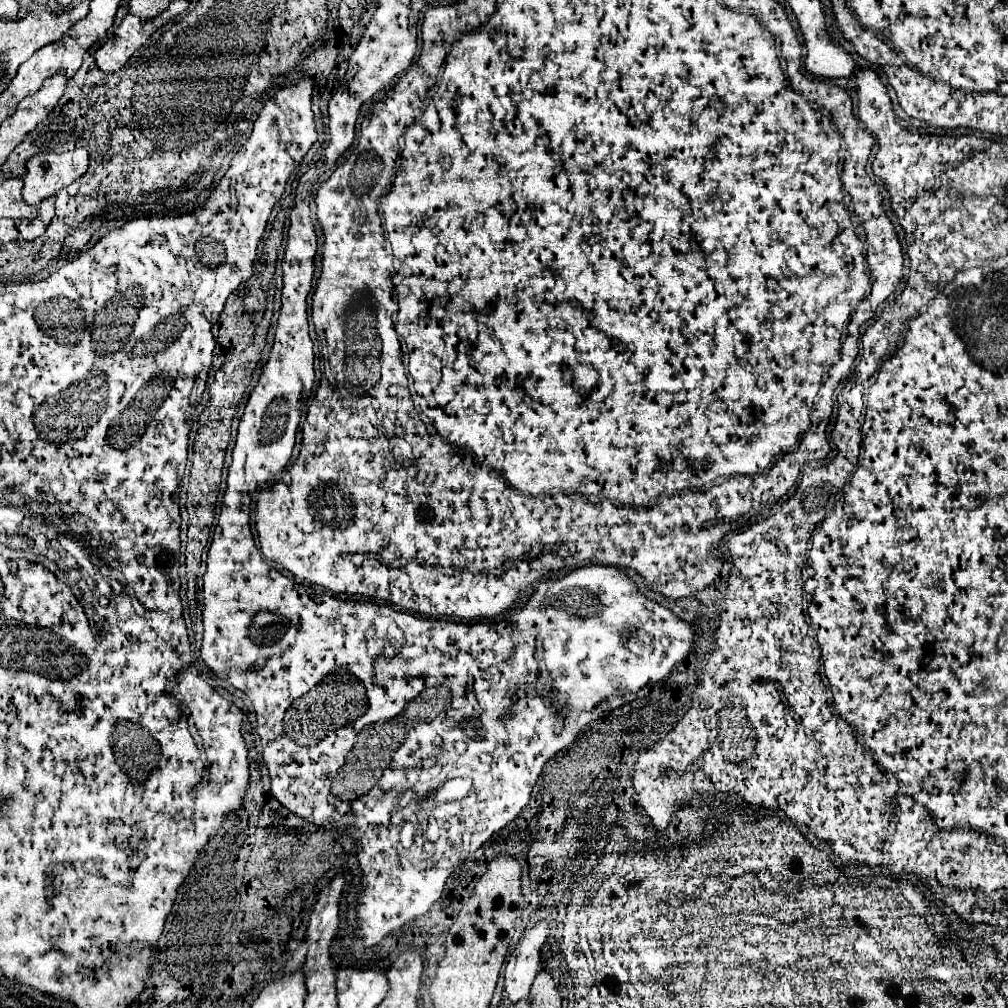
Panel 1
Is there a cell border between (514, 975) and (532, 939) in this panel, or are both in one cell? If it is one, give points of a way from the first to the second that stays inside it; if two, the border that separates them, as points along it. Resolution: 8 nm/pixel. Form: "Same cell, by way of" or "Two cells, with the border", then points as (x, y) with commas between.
Same cell, by way of (520, 963)

